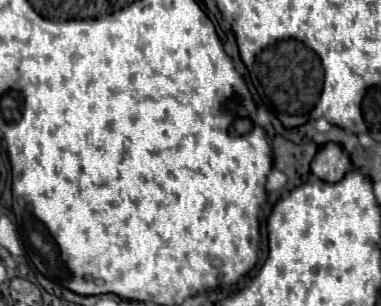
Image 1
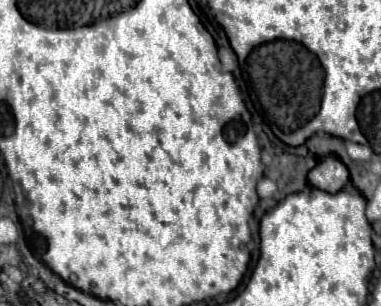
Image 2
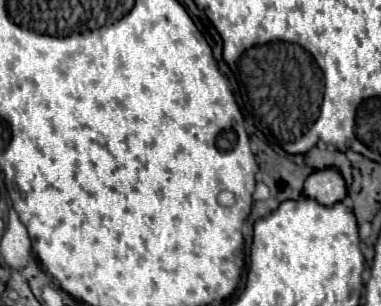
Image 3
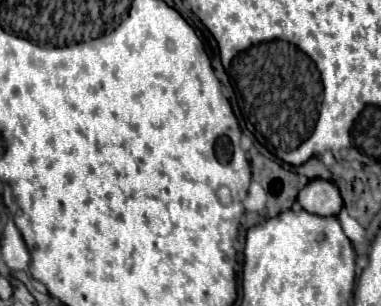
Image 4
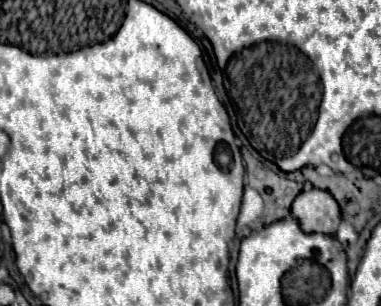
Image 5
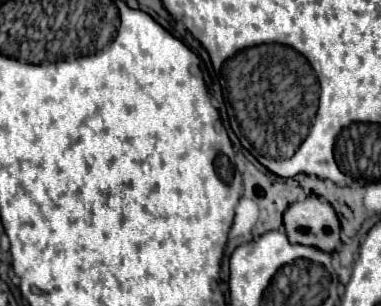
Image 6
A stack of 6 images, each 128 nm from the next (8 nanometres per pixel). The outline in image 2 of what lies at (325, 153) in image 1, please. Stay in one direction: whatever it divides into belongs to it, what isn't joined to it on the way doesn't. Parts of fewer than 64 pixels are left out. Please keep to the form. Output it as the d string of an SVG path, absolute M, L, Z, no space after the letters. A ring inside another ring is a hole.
M328 156L308 172L308 182L312 188L336 194L348 184L348 170L338 158Z

